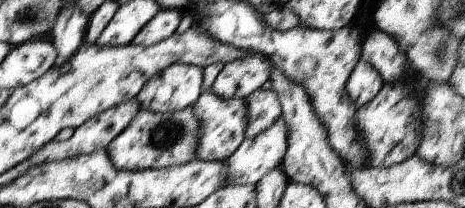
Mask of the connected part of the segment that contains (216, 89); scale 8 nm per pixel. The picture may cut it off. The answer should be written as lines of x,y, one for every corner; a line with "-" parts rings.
260,52
251,53
247,57
227,63
210,90
223,99
244,99
260,89
269,80
269,75
270,59

